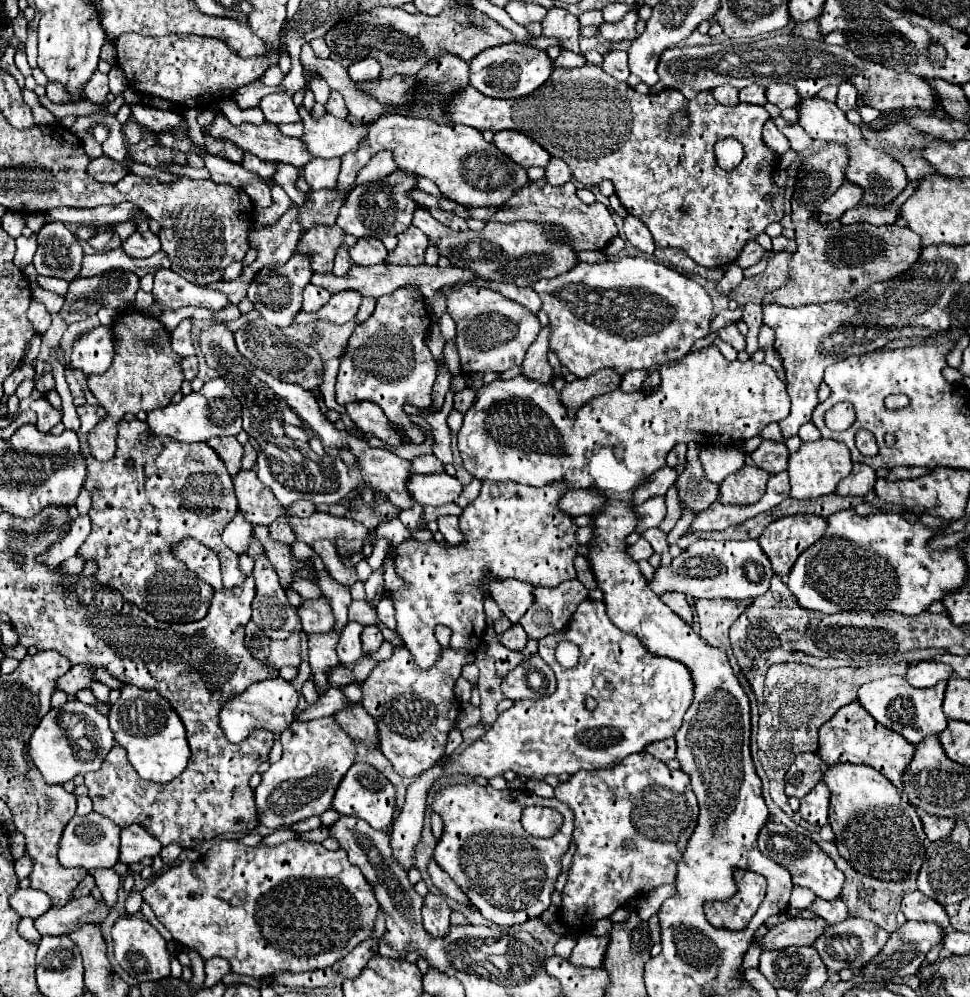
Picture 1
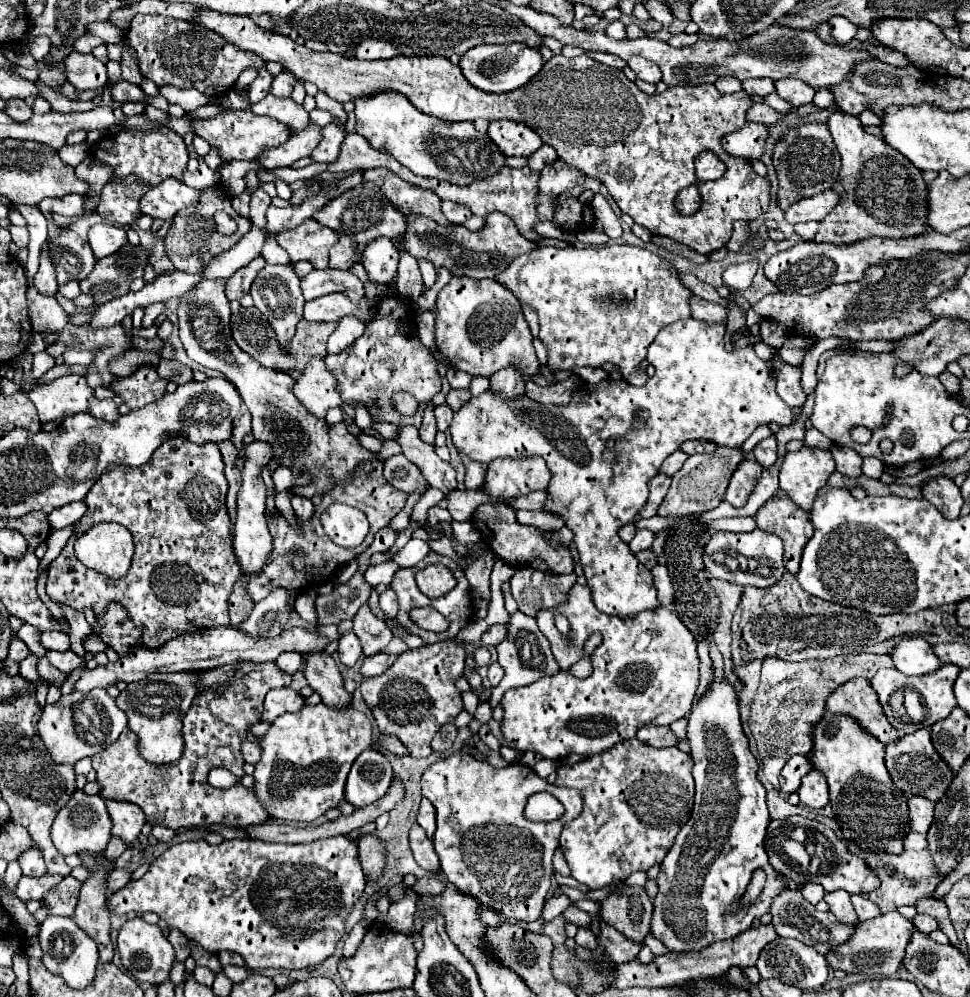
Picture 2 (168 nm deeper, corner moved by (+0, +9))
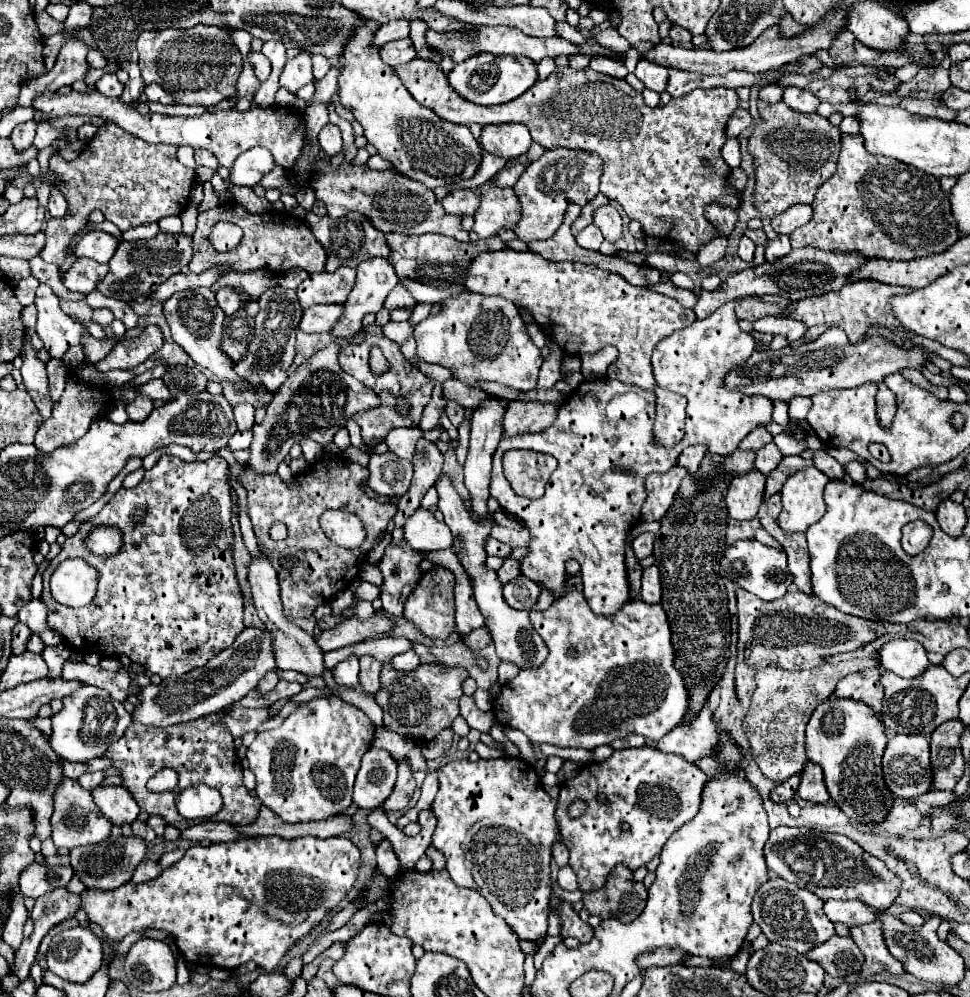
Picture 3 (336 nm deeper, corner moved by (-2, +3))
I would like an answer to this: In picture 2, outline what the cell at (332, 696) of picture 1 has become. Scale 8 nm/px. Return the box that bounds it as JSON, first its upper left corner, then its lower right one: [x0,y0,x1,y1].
[264,688,304,722]

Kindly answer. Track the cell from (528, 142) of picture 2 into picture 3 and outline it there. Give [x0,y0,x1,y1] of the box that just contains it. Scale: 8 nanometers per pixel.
[480,124,532,160]

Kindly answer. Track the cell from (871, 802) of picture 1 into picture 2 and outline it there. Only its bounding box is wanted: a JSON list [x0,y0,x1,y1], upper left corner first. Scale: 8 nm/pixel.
[812,712,910,852]

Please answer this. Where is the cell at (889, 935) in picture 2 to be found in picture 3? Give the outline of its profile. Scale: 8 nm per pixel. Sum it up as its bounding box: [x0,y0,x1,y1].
[806,936,864,978]

